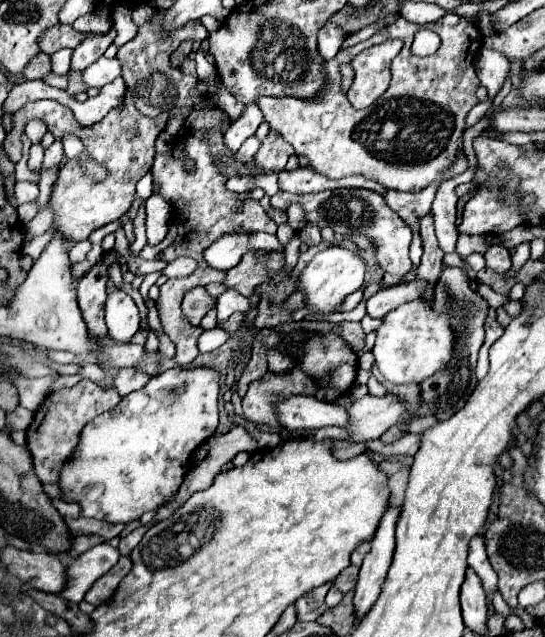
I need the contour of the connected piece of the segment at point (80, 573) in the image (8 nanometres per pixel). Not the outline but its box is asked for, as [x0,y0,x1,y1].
[63,542,119,604]

